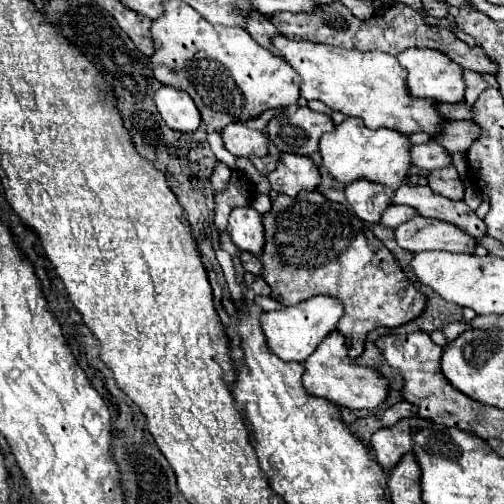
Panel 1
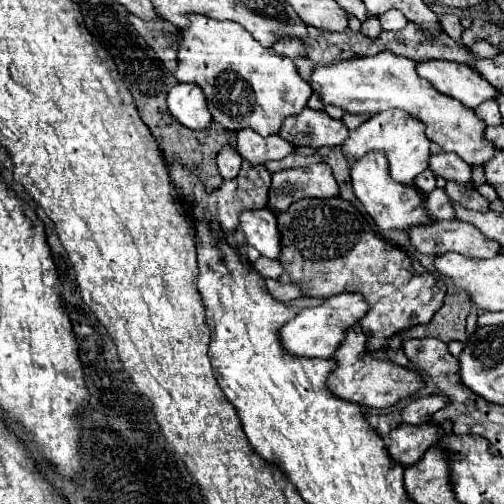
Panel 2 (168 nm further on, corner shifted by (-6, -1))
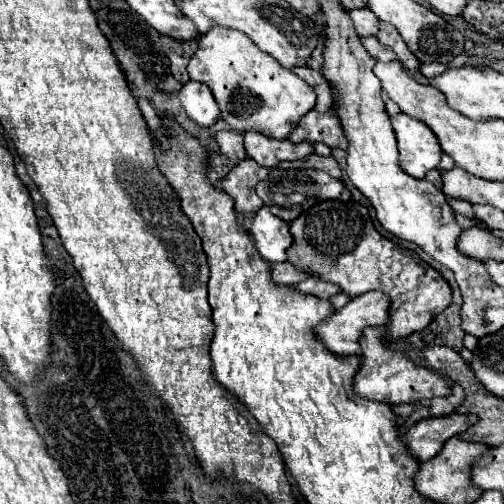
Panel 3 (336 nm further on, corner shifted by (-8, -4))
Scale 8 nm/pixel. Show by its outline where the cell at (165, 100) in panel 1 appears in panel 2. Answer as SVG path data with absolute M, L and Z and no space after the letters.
M178 83L168 93L168 109L178 123L190 129L206 129L212 121L202 89L194 83Z

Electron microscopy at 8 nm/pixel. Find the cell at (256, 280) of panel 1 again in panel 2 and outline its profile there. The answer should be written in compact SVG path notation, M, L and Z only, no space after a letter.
M264 279L266 291L276 299L276 301L292 301L300 297L300 289L296 285L280 285L276 279Z

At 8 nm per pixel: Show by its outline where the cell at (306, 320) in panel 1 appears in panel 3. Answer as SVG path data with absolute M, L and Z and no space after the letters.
M366 292L362 296L352 298L342 310L336 310L328 320L324 320L316 328L318 340L334 354L338 356L352 356L360 354L360 334L366 326L384 326L388 322L388 310L390 310L390 298L384 292Z

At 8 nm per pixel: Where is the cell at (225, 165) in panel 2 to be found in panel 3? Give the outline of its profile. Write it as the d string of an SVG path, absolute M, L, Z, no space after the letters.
M222 130L216 136L220 152L230 158L232 162L242 162L246 158L246 150L244 150L244 136L232 130Z

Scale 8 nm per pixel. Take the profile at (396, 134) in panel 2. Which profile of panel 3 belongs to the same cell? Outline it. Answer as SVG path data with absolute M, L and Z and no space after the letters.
M398 114L392 118L392 126L398 138L400 164L404 172L414 178L424 178L428 170L438 168L442 148L436 134L418 118Z

